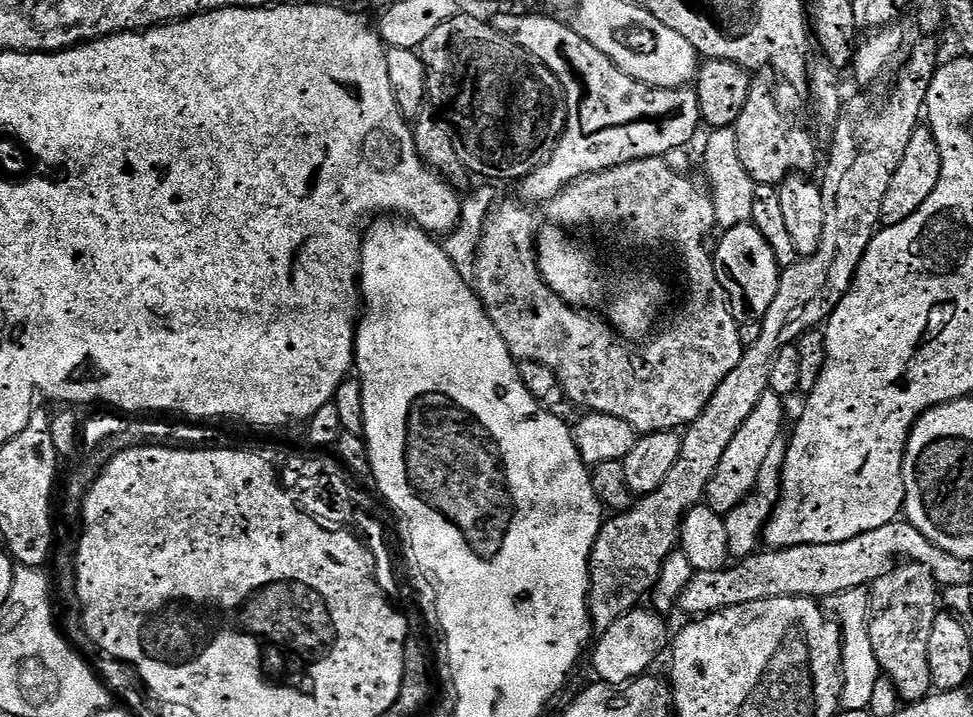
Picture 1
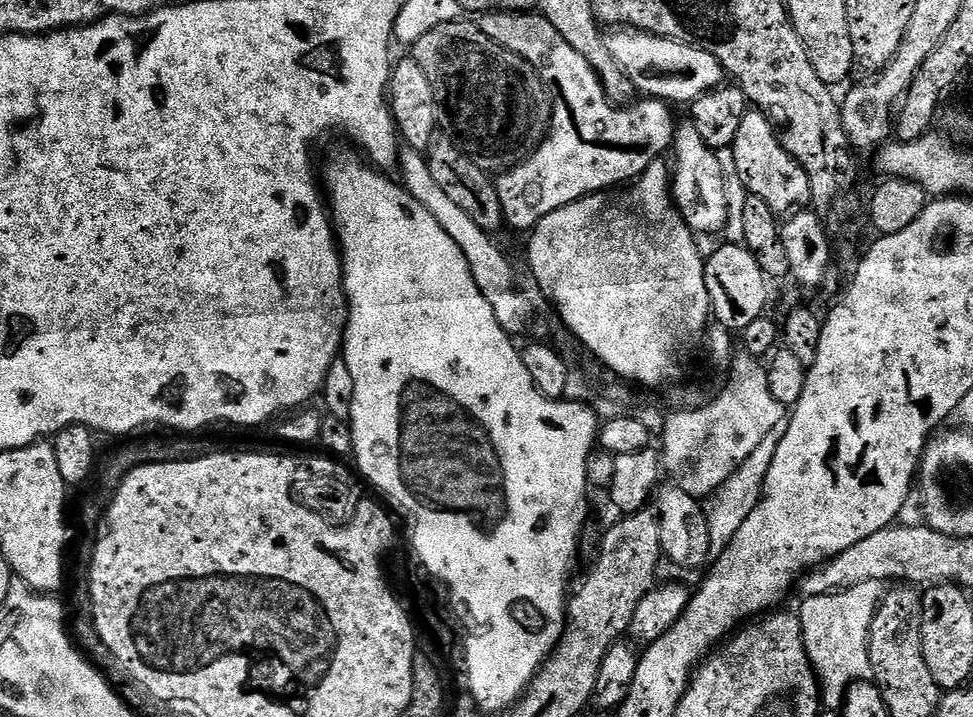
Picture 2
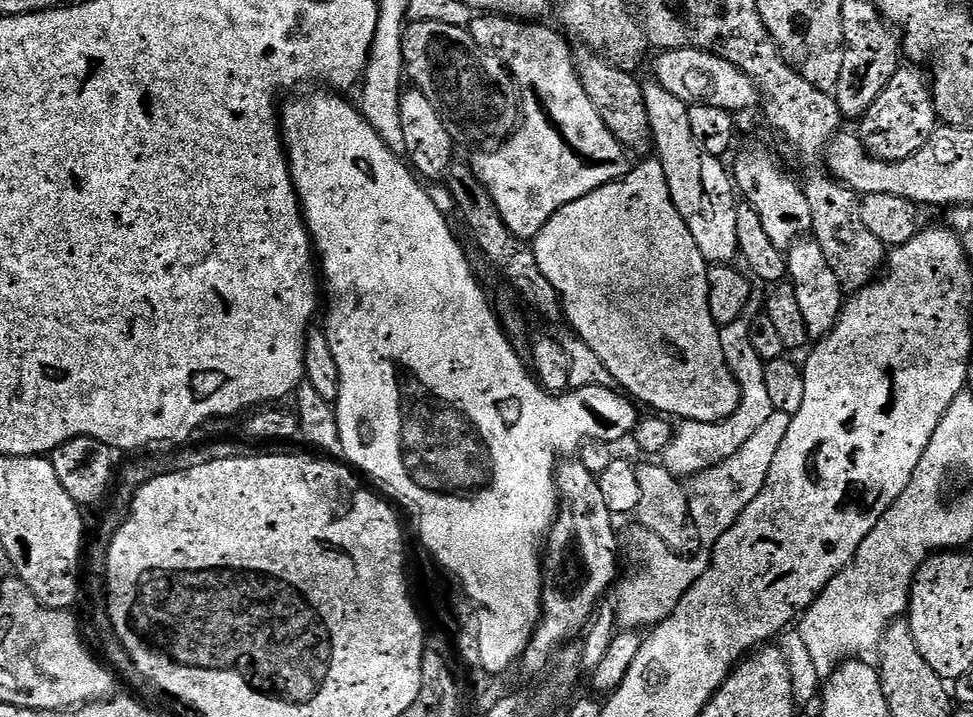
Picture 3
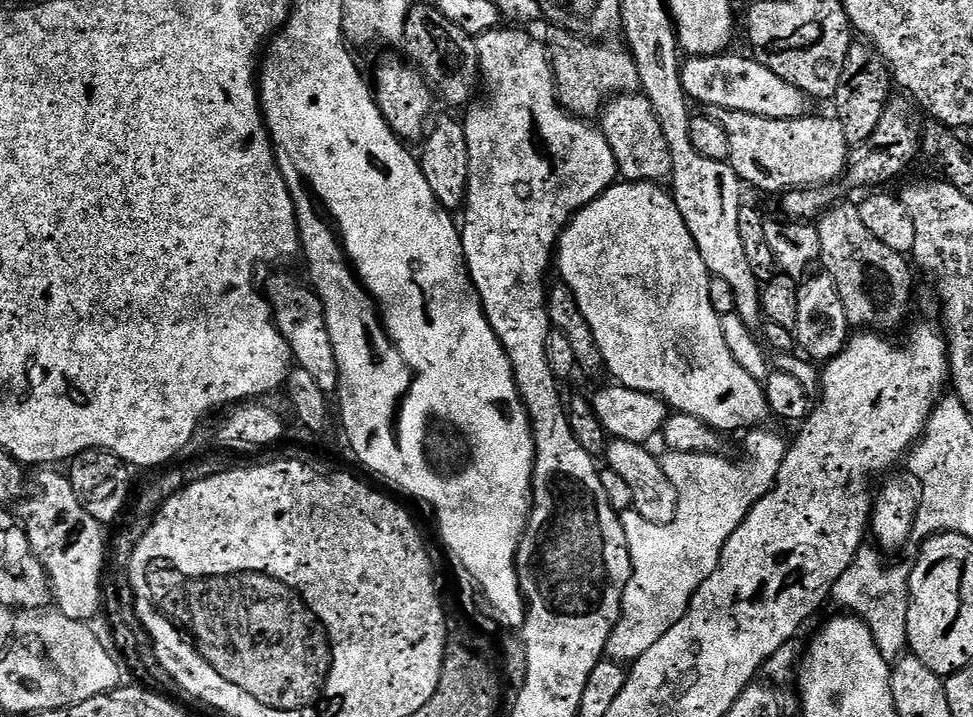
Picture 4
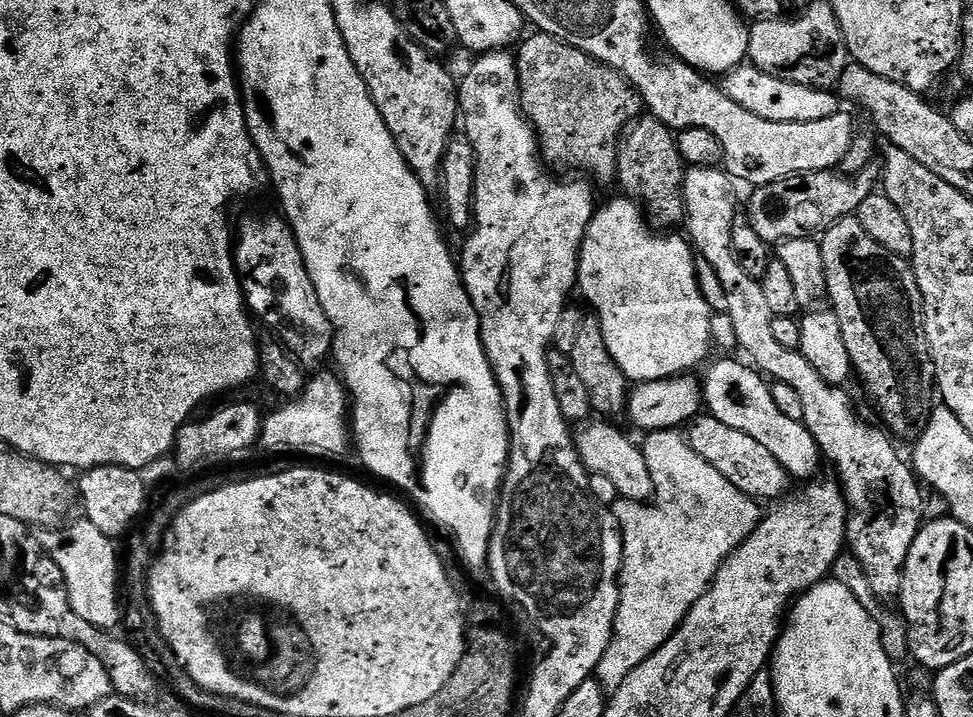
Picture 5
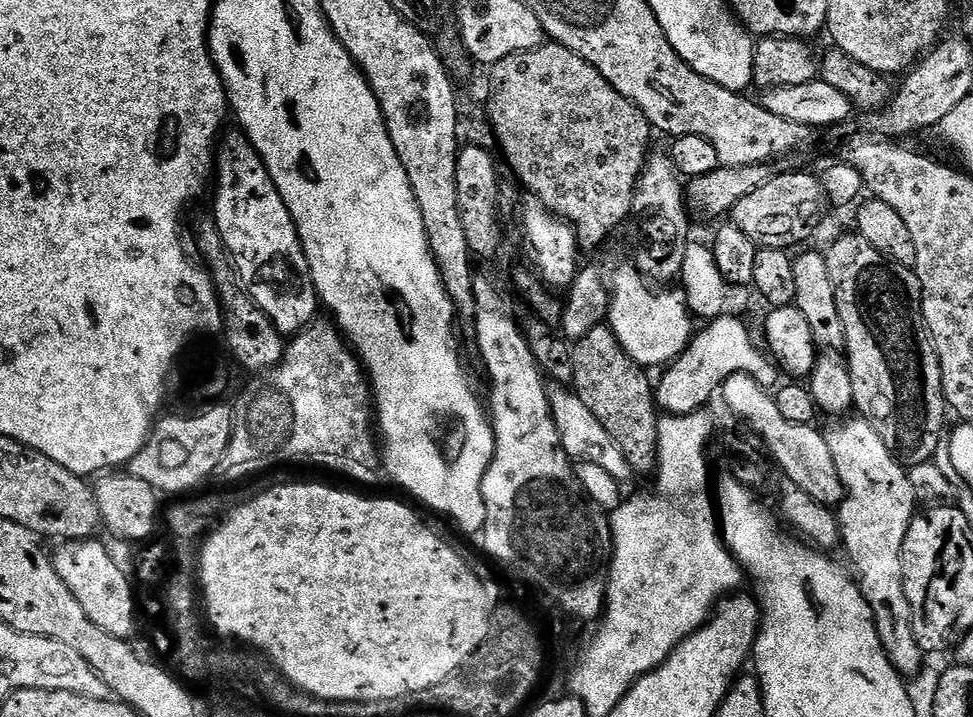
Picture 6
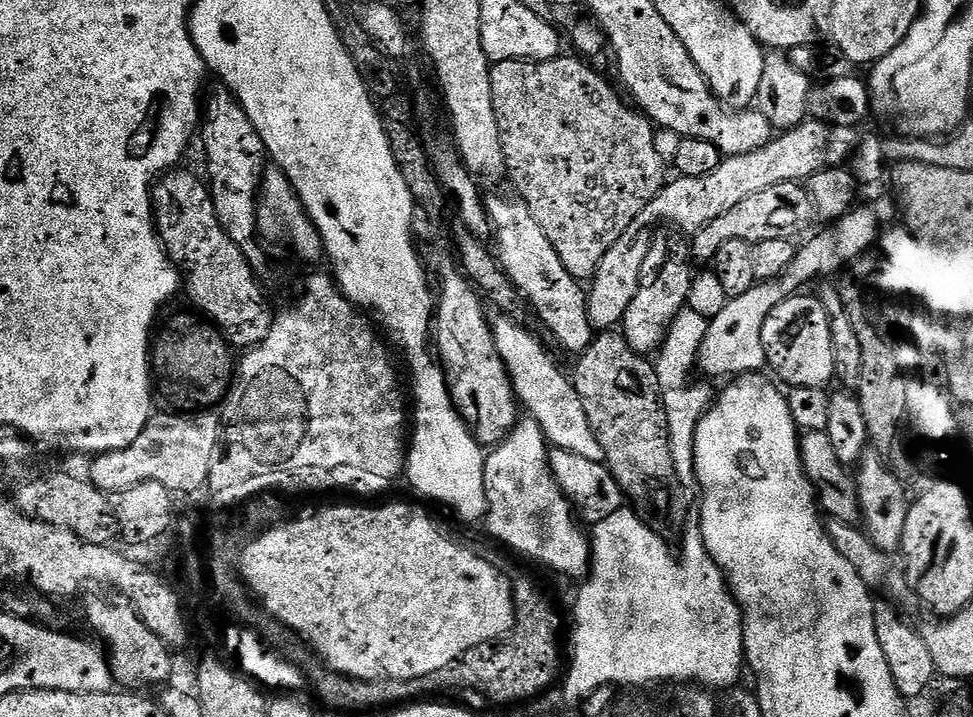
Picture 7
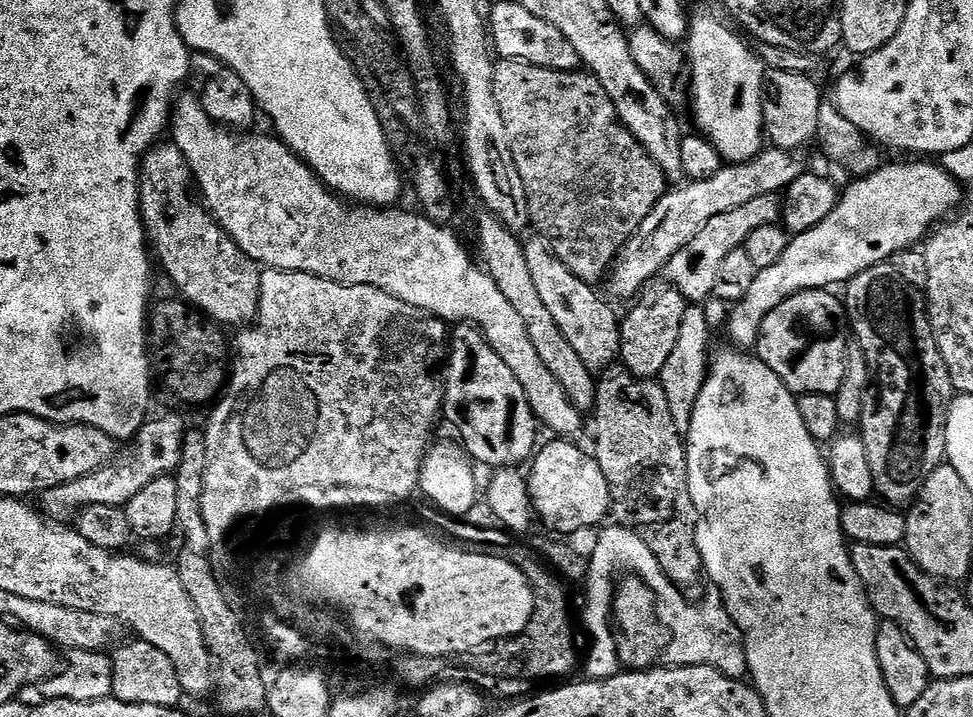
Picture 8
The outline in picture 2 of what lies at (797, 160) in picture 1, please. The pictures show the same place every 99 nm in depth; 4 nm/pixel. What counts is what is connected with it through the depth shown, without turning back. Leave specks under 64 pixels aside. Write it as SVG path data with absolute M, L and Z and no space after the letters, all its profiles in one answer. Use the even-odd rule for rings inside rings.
M749 110L744 113L742 126L738 126L738 138L734 138L730 155L732 164L736 167L736 176L744 183L743 191L747 195L762 198L762 202L766 202L766 206L770 206L777 217L787 217L803 209L811 201L810 178L806 178L806 170L802 170L799 162L784 149L777 129L763 112Z

